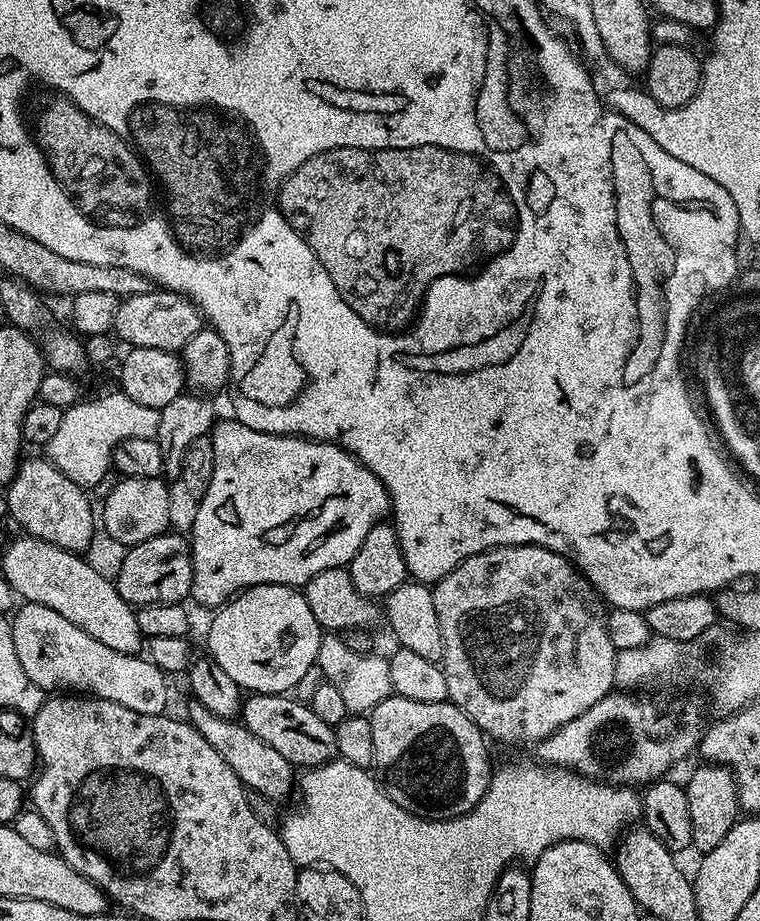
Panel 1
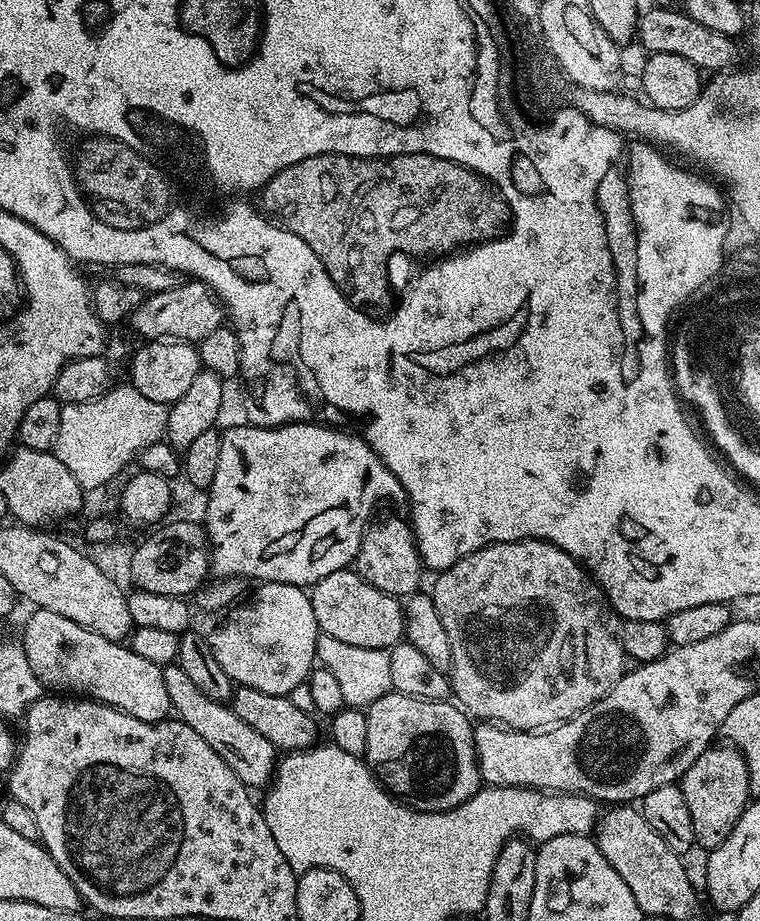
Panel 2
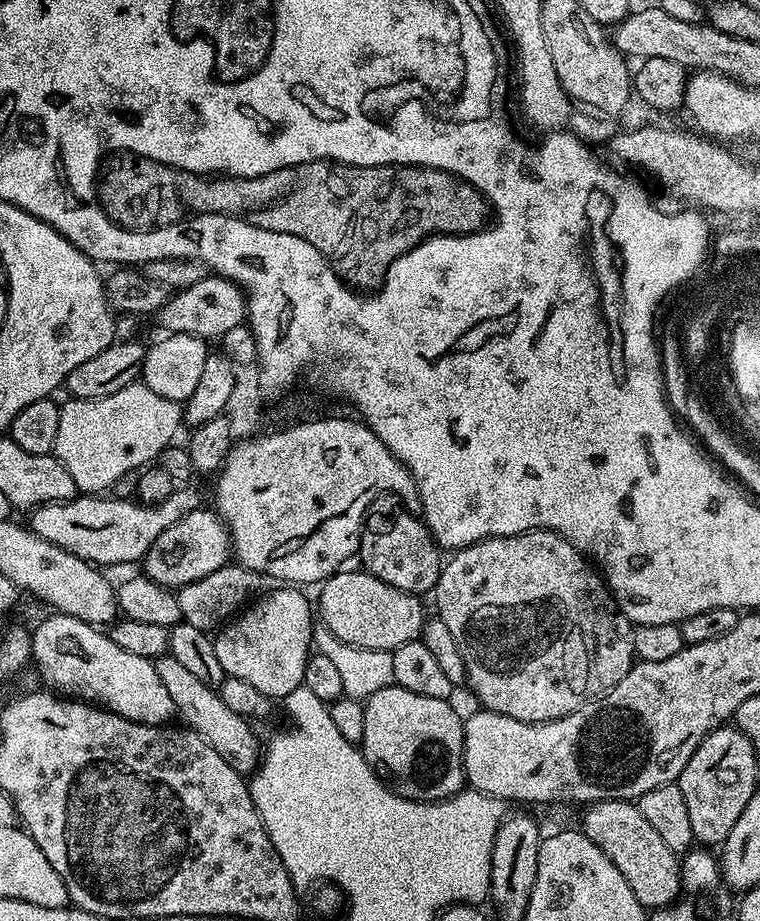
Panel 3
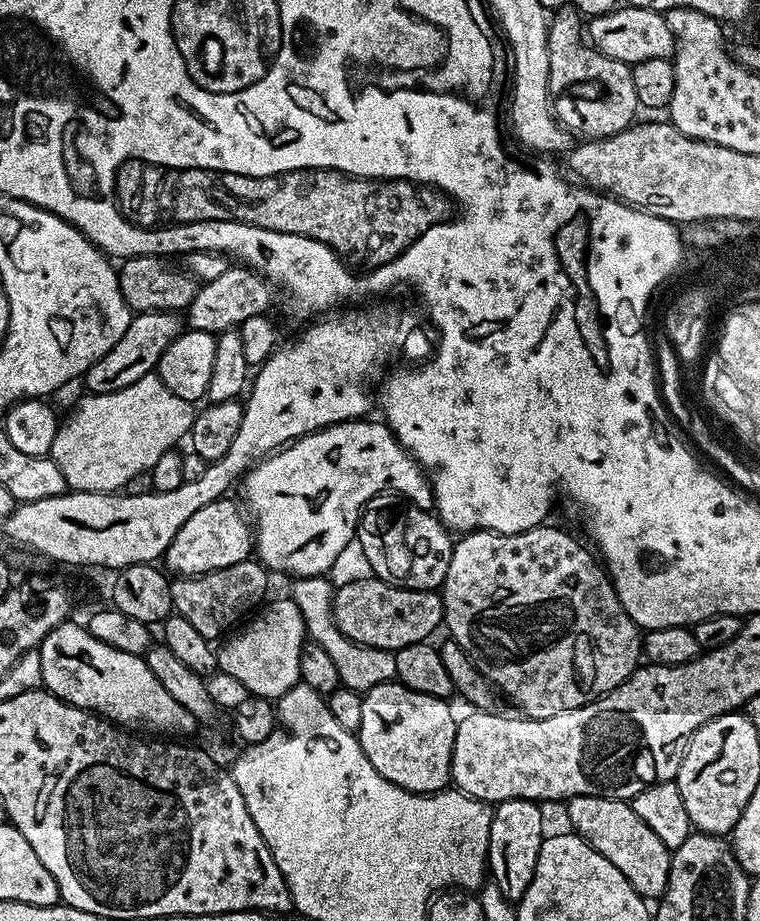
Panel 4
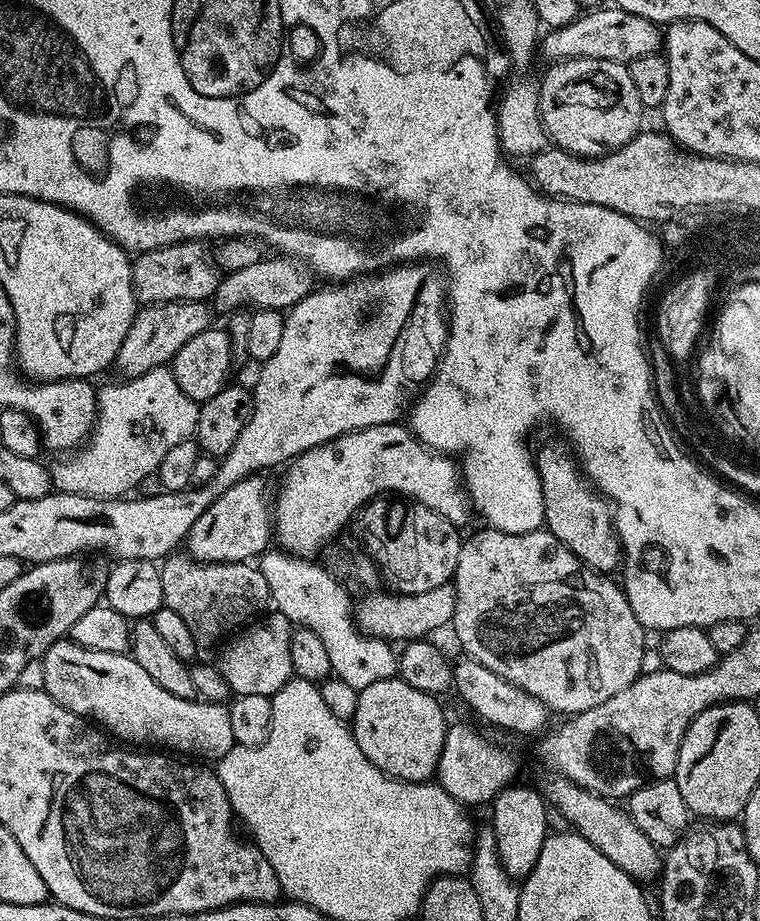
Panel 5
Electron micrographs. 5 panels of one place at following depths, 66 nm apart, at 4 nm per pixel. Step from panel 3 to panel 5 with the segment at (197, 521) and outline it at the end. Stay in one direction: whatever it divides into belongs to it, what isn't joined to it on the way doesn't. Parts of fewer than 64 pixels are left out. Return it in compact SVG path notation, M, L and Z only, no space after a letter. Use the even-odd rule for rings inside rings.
M260 474L248 476L230 486L226 494L214 498L206 514L190 526L186 541L187 555L203 564L242 564L269 551L271 544L268 543L274 540L274 504L267 496L268 484L264 478Z

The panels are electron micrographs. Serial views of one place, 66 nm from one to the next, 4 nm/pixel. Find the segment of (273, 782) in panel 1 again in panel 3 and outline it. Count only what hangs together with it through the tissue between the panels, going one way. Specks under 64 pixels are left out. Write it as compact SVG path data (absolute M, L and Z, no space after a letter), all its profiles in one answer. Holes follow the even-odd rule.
M165 654L159 656L154 663L158 677L162 678L162 683L170 694L175 715L179 718L181 716L184 719L181 721L187 727L197 732L210 746L214 746L214 750L218 750L218 754L222 754L222 758L226 758L226 762L230 762L234 770L242 774L255 772L256 765L262 759L262 740L260 744L255 730L248 725L251 723L245 717L234 714L234 710L230 710L230 706L222 702L219 691L206 682L201 682L189 668L178 663L178 658Z

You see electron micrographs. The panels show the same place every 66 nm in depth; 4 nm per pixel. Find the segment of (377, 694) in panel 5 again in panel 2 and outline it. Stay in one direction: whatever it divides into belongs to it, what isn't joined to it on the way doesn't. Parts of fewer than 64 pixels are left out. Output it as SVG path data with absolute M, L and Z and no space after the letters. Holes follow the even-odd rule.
M388 692L367 710L366 718L366 763L373 776L397 800L419 812L445 812L462 806L476 792L482 781L476 765L474 746L474 724L455 703L448 700L423 700L401 692Z

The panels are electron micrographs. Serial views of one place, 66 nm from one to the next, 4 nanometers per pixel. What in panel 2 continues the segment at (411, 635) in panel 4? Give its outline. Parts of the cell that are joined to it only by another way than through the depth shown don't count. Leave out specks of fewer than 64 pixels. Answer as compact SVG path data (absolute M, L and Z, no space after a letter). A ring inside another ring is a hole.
M351 567L334 570L334 574L326 574L326 578L311 585L310 595L314 606L314 622L325 636L338 638L338 642L350 642L350 646L389 650L405 639L403 603L397 597L370 586L370 582L363 580Z

